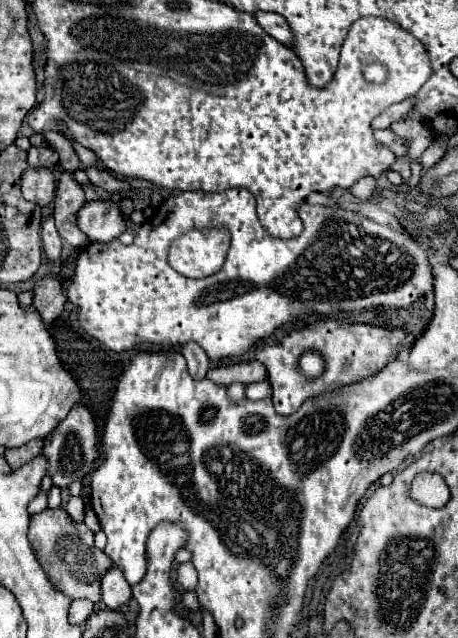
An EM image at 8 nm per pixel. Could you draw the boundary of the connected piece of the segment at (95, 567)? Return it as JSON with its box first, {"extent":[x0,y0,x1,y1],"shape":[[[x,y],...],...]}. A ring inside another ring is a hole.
{"extent":[28,507,112,605],"shape":[[[62,507],[44,509],[30,519],[28,539],[42,569],[46,571],[48,579],[56,589],[60,589],[70,599],[88,599],[94,605],[100,603],[100,581],[104,577],[104,571],[112,567],[112,561],[106,553],[94,547],[94,533],[88,531],[84,523],[74,523]]]}

